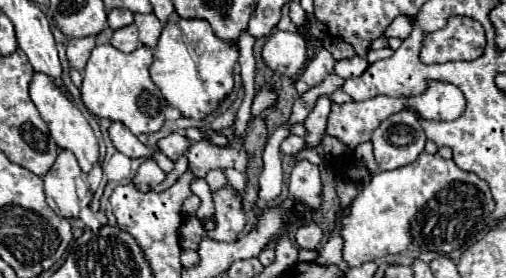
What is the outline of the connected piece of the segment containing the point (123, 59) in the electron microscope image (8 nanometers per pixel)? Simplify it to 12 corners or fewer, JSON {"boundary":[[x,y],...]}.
{"boundary":[[96,45],[82,103],[134,135],[158,131],[168,105],[152,51]]}

